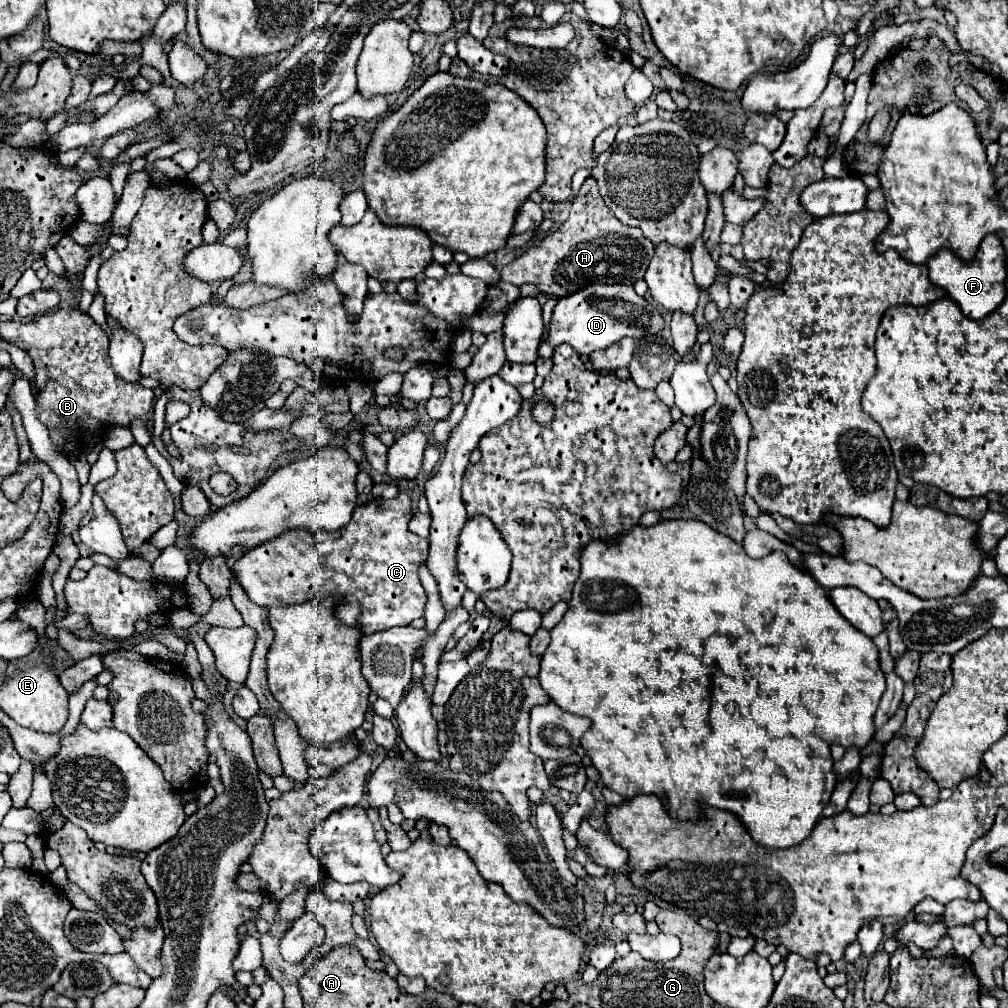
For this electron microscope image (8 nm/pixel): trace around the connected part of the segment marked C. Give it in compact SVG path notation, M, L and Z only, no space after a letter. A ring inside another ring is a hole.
M400 493L396 499L370 499L368 503L358 505L352 513L352 519L338 531L316 533L310 529L288 529L282 535L252 547L242 559L238 559L234 573L238 573L238 581L242 581L246 595L256 605L266 609L274 605L296 605L308 599L336 599L336 595L340 595L334 615L344 625L358 627L362 635L398 625L410 625L414 619L424 617L428 599L418 577L420 565L426 563L424 559L428 539L422 539L408 529L410 519L412 499L408 493Z

